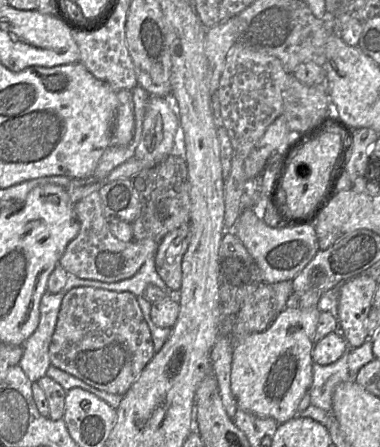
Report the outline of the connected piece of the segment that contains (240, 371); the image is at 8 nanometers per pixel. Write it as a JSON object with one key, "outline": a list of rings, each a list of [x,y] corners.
{"outline":[[[285,307],[263,332],[235,338],[232,330],[226,336],[233,341],[231,390],[238,408],[259,417],[272,418],[279,424],[297,416],[297,407],[312,384],[312,348],[320,311],[317,307],[294,309]]]}

